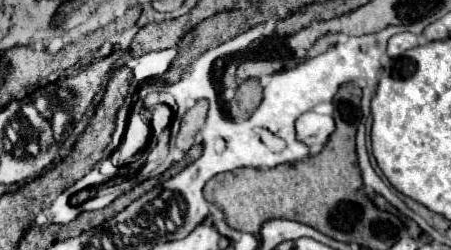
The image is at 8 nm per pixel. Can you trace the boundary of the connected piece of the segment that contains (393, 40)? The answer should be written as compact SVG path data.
M408 31L396 33L396 35L392 35L392 37L388 39L388 49L386 49L386 53L388 53L390 57L398 57L398 55L402 55L404 51L408 51L410 47L416 47L416 45L418 45L418 37L416 37L414 33L408 33Z

